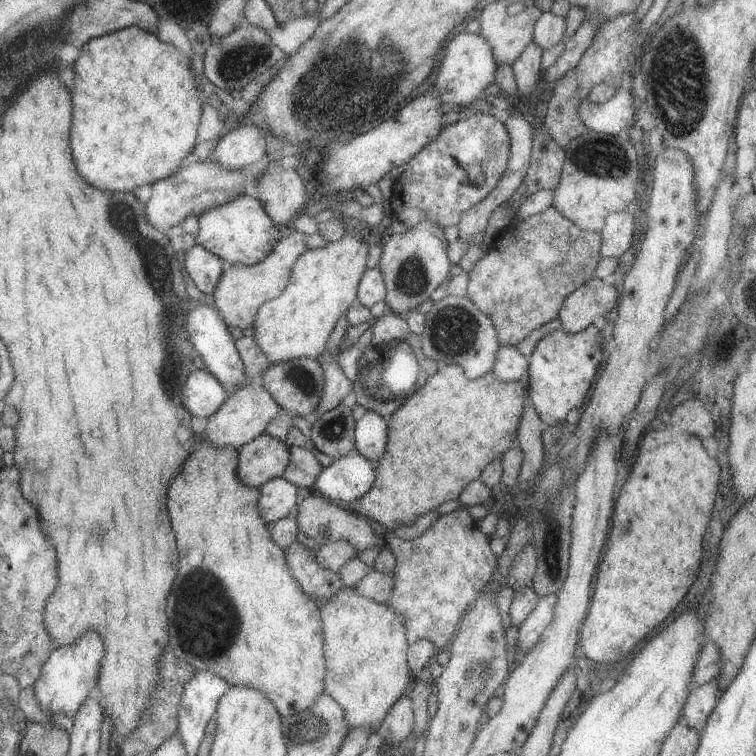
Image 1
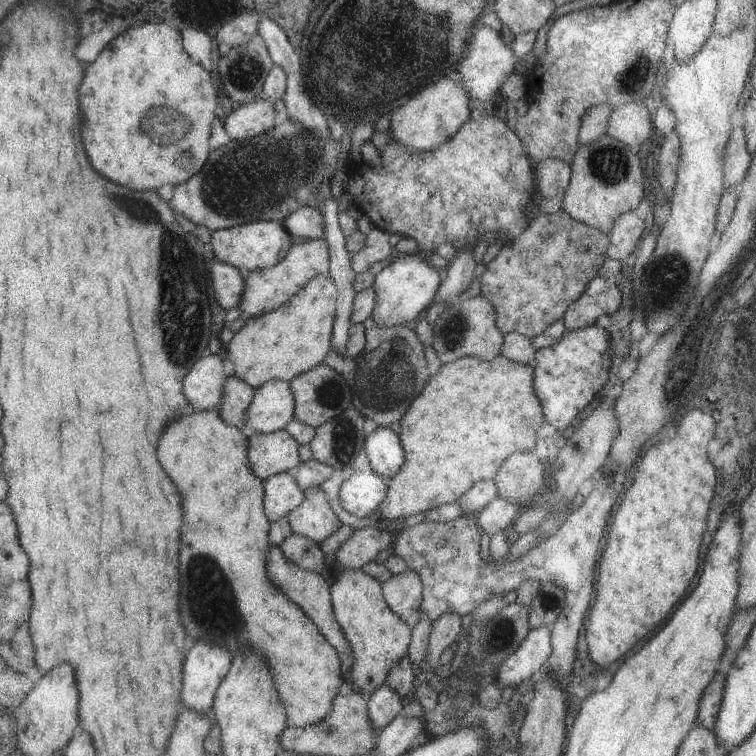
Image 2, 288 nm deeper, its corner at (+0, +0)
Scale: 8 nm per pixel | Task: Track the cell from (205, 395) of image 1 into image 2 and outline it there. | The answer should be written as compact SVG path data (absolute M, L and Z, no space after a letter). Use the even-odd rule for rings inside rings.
M203 354L183 378L183 396L193 410L215 410L223 396L227 366L219 356Z

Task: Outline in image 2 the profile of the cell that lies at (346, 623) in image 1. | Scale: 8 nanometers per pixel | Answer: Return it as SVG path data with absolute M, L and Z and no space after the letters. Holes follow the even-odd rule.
M341 570L337 580L329 588L329 596L335 620L349 644L353 658L353 666L349 668L347 678L343 678L341 692L363 694L365 698L369 698L377 688L385 684L401 698L403 704L407 704L415 690L415 676L411 674L411 660L407 658L411 628L383 600L381 582L361 570Z

